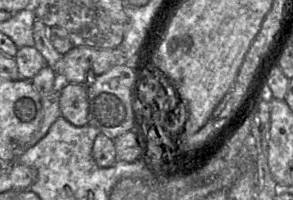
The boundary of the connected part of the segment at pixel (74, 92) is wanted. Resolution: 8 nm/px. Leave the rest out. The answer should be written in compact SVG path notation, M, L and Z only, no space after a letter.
M60 81L61 115L76 127L89 123L86 85Z

